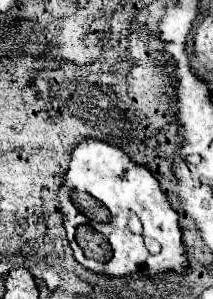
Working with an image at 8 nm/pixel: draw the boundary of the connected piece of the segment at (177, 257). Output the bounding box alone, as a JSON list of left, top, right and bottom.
[60,139,190,277]

